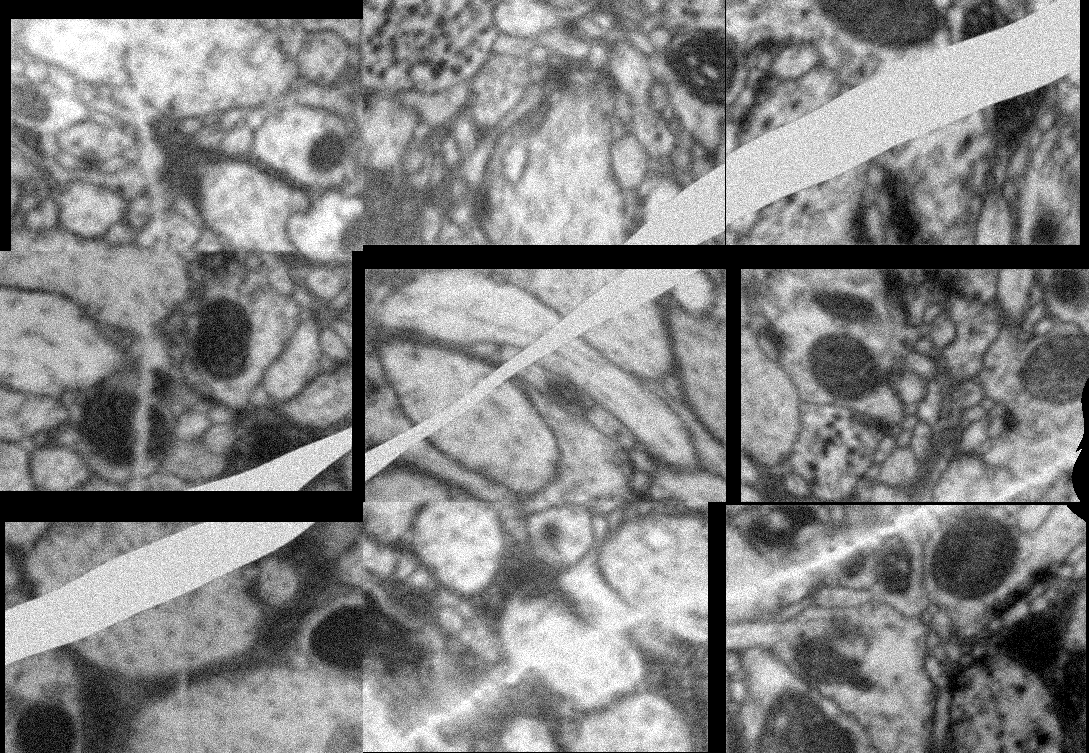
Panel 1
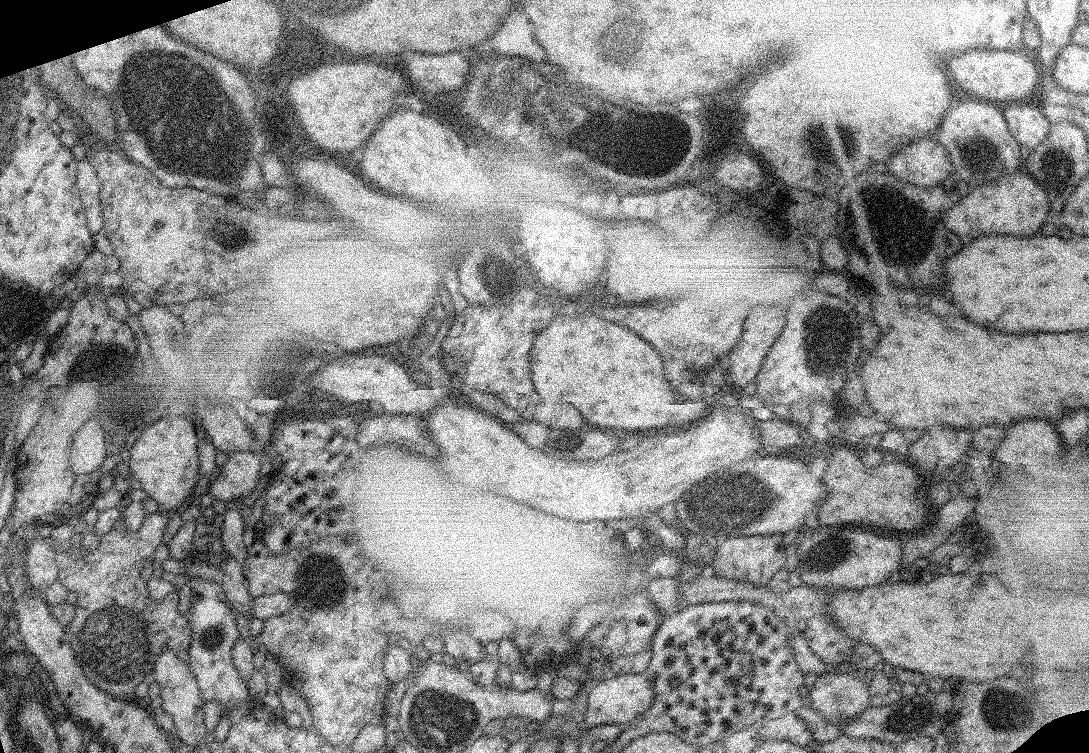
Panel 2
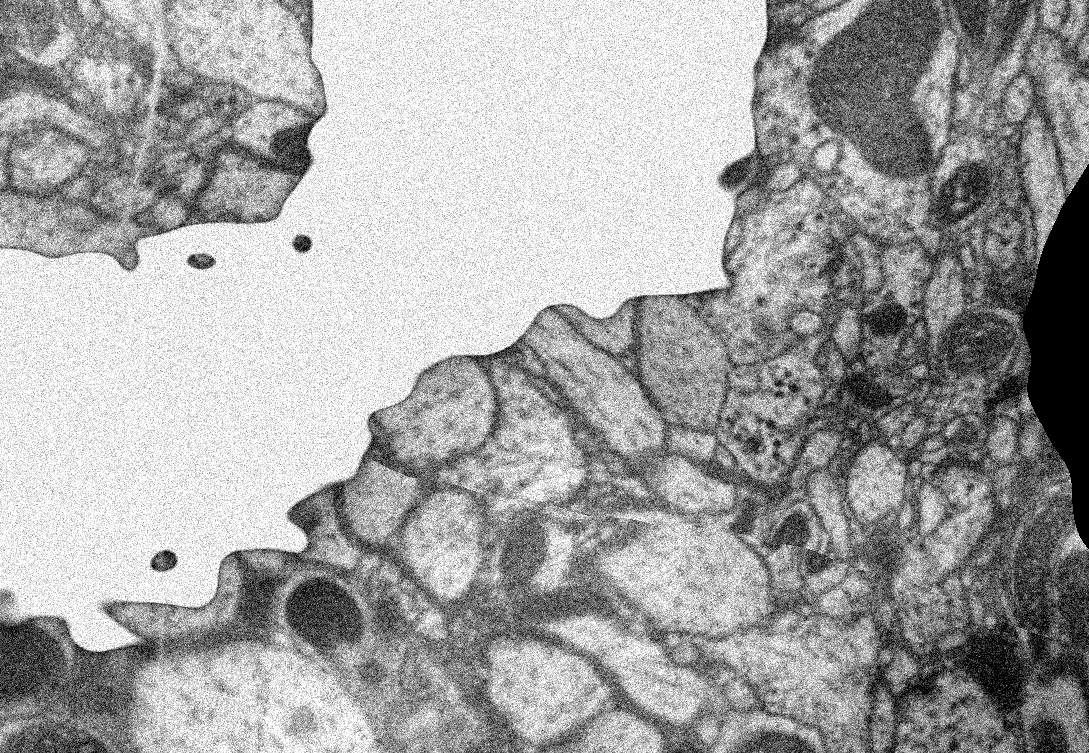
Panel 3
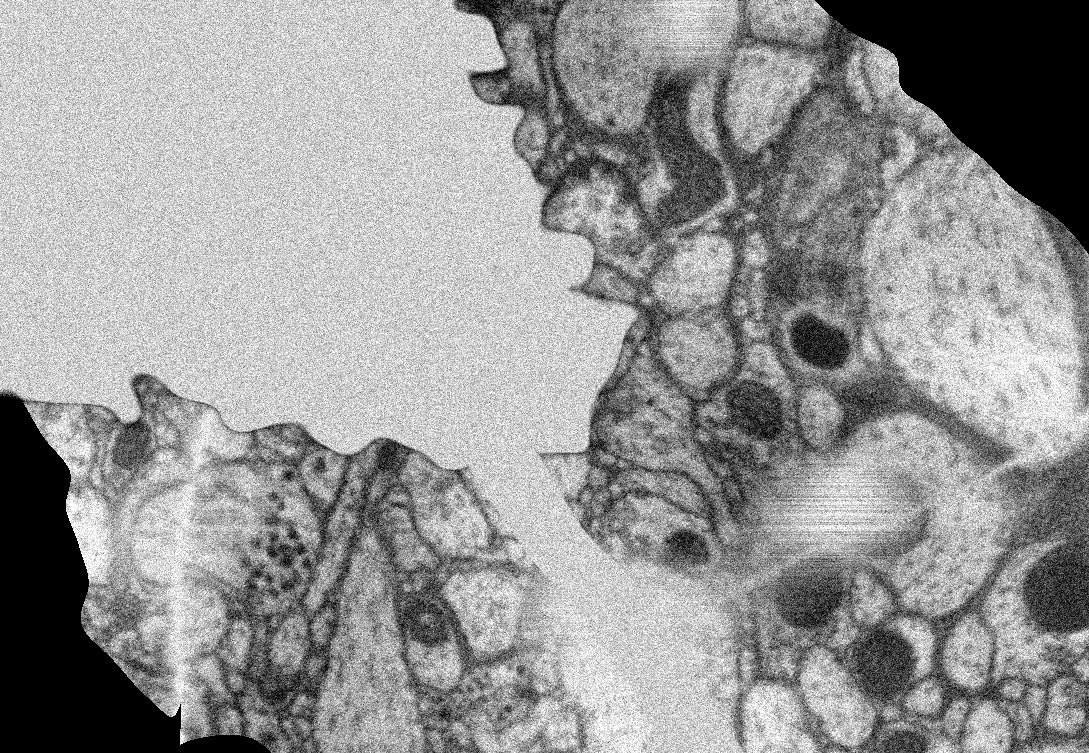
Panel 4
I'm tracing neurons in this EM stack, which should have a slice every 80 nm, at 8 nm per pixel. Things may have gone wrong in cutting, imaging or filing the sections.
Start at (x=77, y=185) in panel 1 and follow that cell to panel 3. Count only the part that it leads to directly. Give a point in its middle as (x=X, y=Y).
(x=42, y=161)

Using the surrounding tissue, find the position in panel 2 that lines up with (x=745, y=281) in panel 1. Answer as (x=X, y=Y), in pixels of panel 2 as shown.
(x=411, y=632)

